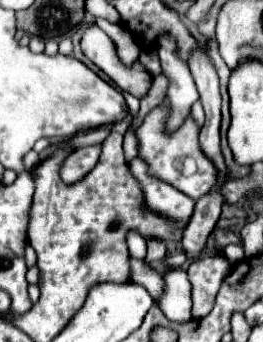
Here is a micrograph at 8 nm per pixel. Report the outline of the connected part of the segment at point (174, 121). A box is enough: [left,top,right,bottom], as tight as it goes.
[156,37,198,133]

